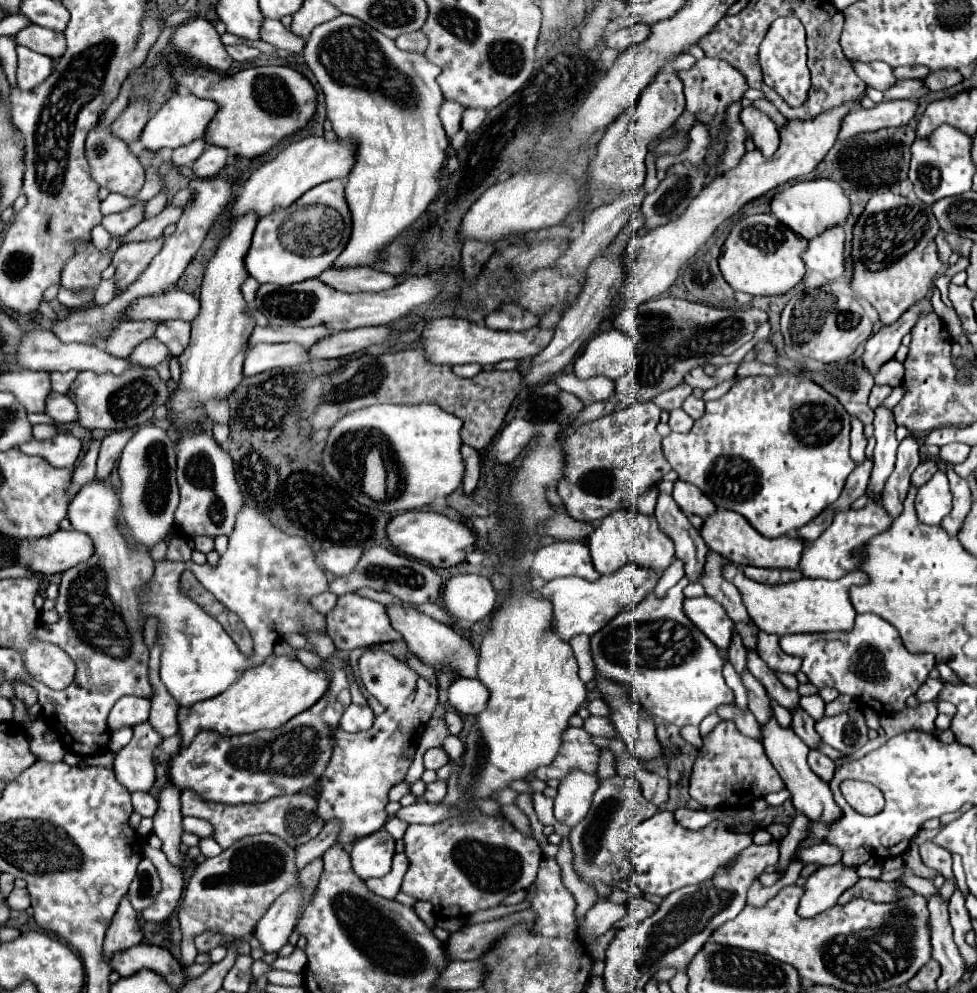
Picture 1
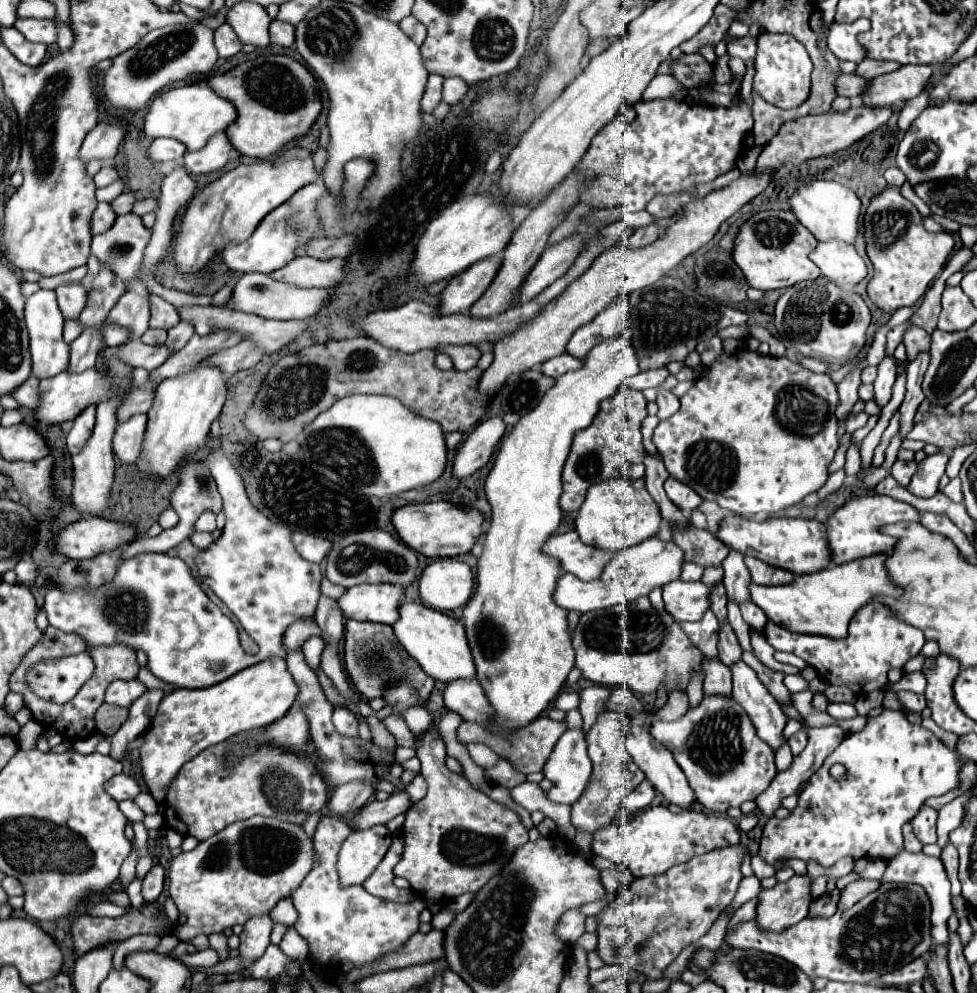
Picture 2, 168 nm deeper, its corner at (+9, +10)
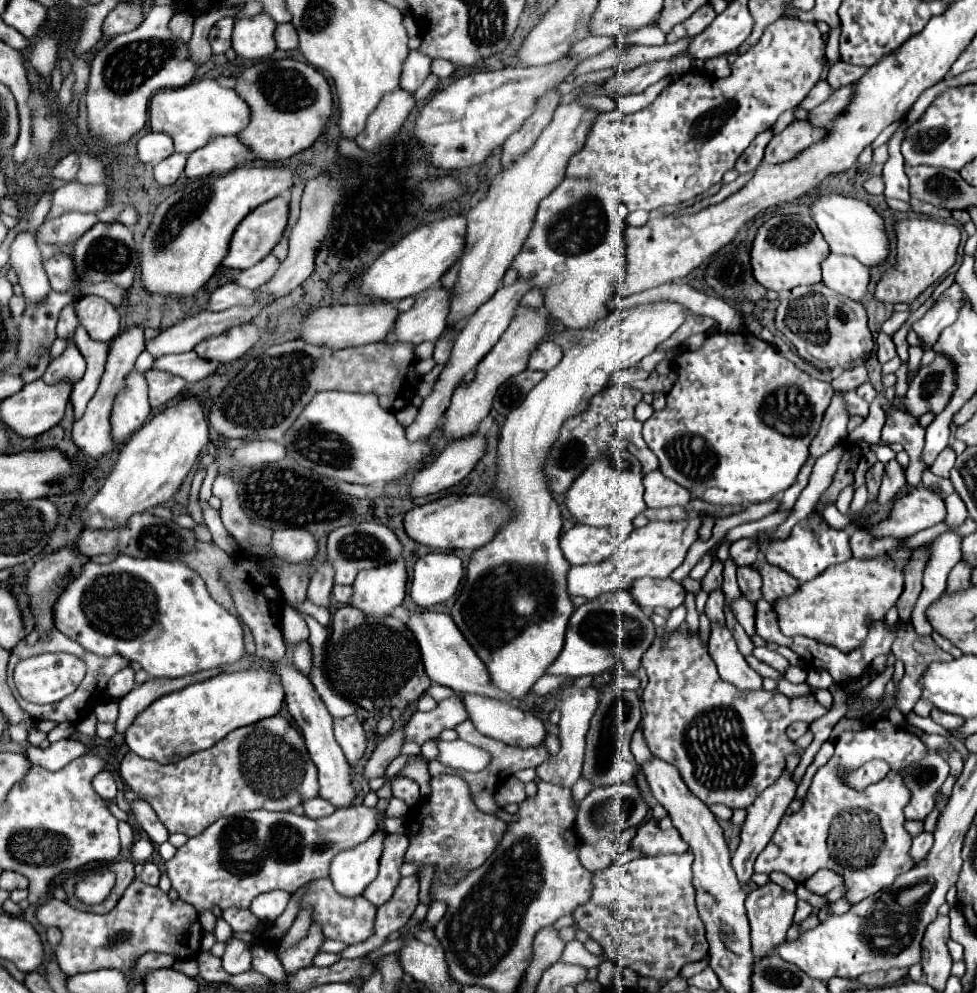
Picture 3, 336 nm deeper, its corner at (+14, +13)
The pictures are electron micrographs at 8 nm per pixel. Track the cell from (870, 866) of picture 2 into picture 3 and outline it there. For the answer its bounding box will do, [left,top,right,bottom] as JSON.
[803,871,841,895]

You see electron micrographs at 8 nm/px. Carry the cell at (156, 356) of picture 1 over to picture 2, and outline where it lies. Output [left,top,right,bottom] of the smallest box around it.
[104,324,130,346]

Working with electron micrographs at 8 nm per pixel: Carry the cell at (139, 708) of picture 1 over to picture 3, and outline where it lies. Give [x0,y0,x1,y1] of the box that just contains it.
[107,667,135,699]

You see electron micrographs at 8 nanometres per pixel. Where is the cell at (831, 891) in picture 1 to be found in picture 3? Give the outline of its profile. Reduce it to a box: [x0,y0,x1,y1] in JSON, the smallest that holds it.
[745,881,797,959]

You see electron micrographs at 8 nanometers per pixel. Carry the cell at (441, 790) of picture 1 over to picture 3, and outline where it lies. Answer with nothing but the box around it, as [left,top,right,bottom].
[391,775,421,805]

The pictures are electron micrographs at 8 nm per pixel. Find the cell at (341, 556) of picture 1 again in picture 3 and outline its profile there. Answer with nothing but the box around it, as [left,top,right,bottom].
[271,527,317,563]

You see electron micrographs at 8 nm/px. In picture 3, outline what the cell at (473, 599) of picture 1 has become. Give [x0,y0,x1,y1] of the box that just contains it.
[411,553,463,609]

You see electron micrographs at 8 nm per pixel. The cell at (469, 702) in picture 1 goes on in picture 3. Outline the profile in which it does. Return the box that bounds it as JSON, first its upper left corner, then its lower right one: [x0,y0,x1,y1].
[463,695,547,747]

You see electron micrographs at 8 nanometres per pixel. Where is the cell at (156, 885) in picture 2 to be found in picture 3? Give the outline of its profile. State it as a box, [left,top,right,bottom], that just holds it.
[141,863,159,885]

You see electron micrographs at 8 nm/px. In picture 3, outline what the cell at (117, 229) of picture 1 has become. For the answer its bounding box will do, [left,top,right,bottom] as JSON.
[35,213,97,245]

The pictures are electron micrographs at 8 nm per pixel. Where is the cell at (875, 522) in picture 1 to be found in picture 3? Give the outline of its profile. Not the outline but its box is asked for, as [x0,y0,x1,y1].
[871,487,947,539]

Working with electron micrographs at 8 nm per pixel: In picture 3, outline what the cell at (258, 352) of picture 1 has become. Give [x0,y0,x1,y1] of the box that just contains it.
[153,351,219,383]

